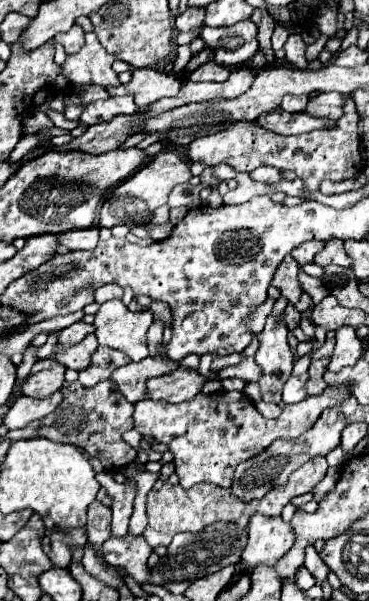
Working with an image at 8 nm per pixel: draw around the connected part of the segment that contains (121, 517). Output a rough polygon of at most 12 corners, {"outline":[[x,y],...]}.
{"outline":[[111,472],[97,474],[113,498],[111,534],[125,536],[133,514],[137,482],[117,484]]}

